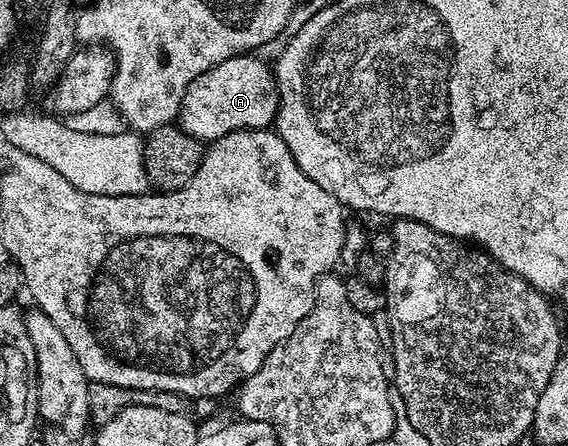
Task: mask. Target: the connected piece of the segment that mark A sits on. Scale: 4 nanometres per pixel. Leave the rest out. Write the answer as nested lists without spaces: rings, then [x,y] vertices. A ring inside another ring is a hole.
[[[233,56],[197,76],[182,99],[177,119],[180,127],[203,142],[213,142],[224,138],[224,134],[243,132],[246,128],[269,129],[278,114],[278,87],[271,65],[256,57]]]

